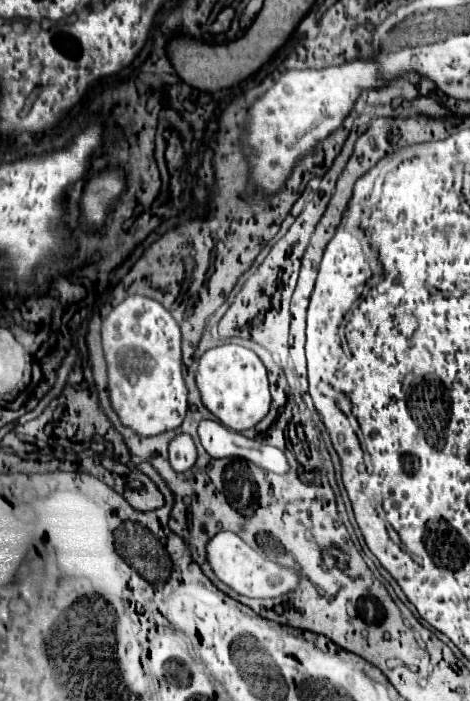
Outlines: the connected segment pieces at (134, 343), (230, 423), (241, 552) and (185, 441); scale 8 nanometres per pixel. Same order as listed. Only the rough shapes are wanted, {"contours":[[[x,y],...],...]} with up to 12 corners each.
{"contours":[[[157,300],[105,318],[109,396],[141,436],[189,406],[181,330]],[[239,344],[195,370],[203,404],[231,430],[269,412],[267,370]],[[237,534],[207,544],[217,578],[249,598],[277,598],[301,572],[261,558]],[[175,434],[169,462],[185,472],[197,462],[195,440]]]}

